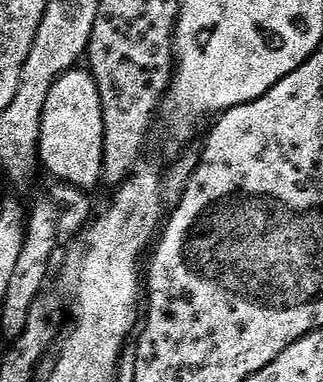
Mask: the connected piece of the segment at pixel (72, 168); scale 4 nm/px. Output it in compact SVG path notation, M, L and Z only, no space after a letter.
M71 69L54 81L40 118L38 159L53 175L52 179L61 183L91 189L96 182L101 182L104 174L104 123L101 121L100 95L91 71Z

